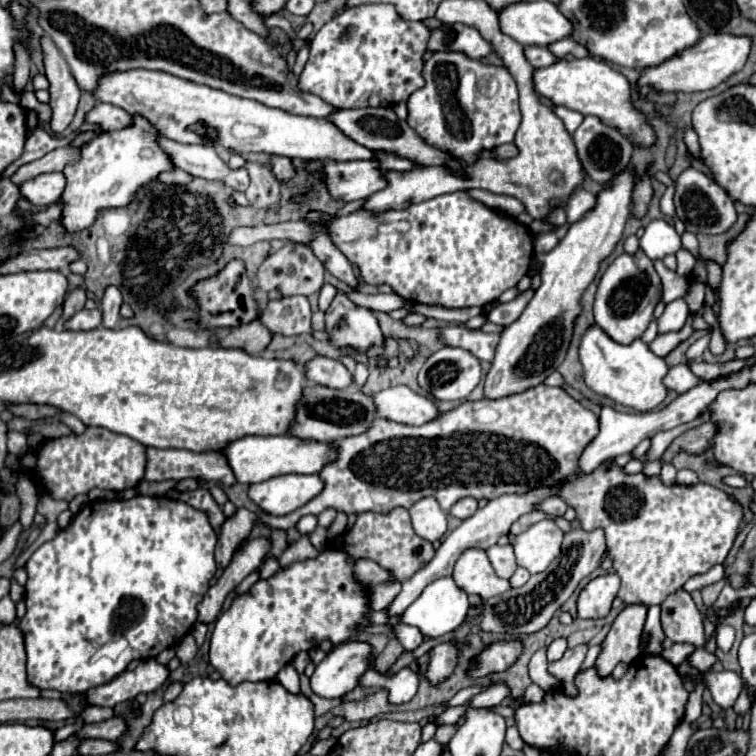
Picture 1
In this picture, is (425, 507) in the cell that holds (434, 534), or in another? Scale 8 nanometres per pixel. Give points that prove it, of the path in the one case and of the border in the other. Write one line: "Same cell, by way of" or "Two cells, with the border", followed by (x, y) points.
Same cell, by way of (429, 521)

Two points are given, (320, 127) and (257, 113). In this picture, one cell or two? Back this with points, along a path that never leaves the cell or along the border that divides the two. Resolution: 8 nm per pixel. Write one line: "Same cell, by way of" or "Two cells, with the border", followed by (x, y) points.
Same cell, by way of (289, 125)

